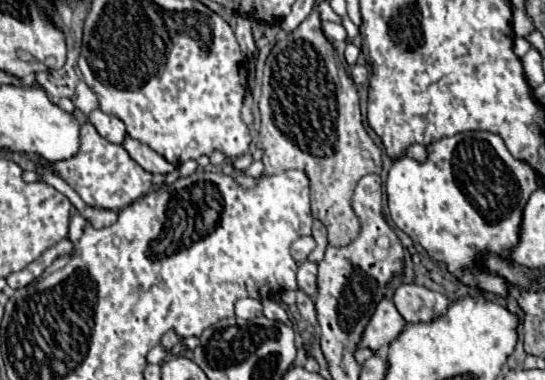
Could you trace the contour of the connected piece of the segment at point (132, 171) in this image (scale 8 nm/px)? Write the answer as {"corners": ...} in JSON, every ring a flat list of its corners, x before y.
{"corners":[[92,123,80,125,80,149,78,155,74,155,74,159,62,159,48,165,38,165,38,171,62,177,82,197,86,205,112,211,122,211,124,207,144,197,154,187,152,173,142,169,122,145,114,145,102,135,98,135]]}

